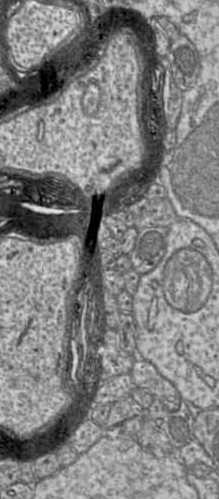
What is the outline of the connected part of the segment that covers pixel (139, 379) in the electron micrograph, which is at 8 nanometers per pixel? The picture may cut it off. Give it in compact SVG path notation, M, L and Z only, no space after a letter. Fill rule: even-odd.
M135 356L130 374L136 387L148 391L153 397L179 397L175 386L169 380L165 379L149 361Z

